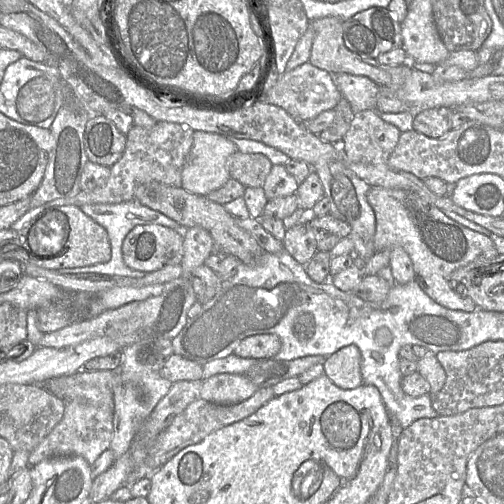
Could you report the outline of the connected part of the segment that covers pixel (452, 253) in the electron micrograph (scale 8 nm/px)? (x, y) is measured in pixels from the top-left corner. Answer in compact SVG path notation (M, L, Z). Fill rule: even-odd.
M374 186L367 193L367 201L375 214L373 241L376 252L402 247L412 261L416 282L432 300L456 311L473 312L478 309L470 298L451 288L450 275L478 257L496 257L499 253L489 236L453 221L435 205L411 191Z

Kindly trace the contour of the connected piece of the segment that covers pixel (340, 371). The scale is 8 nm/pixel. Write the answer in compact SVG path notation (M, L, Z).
M343 347L326 358L324 370L327 377L341 389L354 389L363 384L361 353L358 347Z

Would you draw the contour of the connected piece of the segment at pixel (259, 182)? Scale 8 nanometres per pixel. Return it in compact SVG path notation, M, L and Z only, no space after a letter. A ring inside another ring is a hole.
M237 151L228 158L227 166L230 177L245 187L263 187L273 165L263 154Z

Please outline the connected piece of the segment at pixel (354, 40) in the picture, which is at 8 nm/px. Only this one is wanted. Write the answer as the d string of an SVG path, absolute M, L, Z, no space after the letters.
M373 6L343 22L345 46L362 58L402 48L401 25L388 8Z

